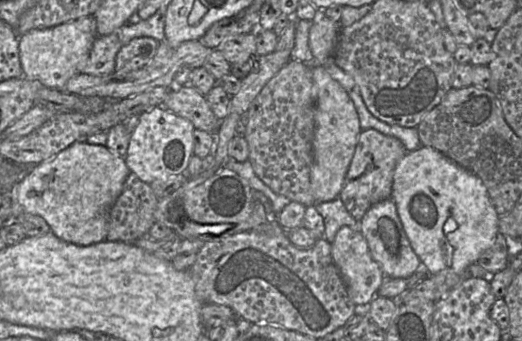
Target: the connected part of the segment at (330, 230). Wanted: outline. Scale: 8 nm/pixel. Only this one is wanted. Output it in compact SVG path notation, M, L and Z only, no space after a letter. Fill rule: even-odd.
M340 197L328 202L316 202L316 209L324 220L324 238L332 243L336 233L343 226L361 231L361 222L356 220L346 209Z

